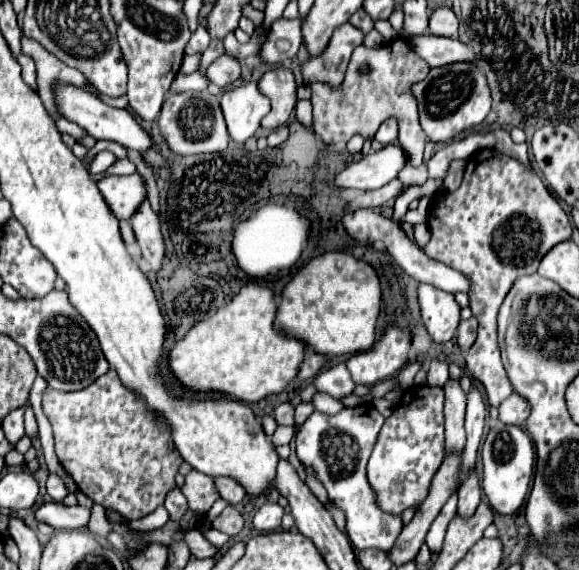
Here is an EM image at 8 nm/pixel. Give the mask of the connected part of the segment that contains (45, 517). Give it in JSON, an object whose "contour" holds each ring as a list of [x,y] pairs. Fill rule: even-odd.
{"contour":[[[47,502],[41,504],[35,510],[35,520],[49,524],[51,528],[57,530],[73,530],[73,528],[81,528],[89,522],[91,512],[85,506],[65,506],[59,502]]]}

